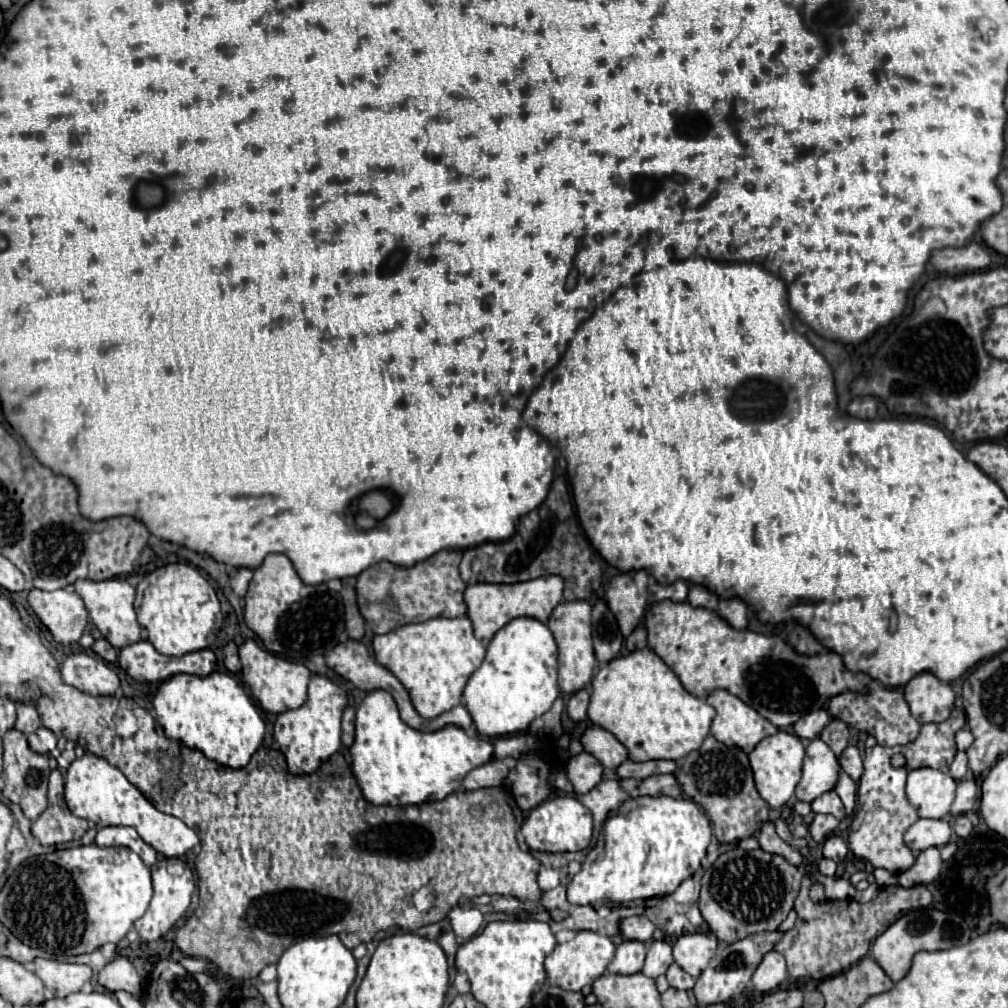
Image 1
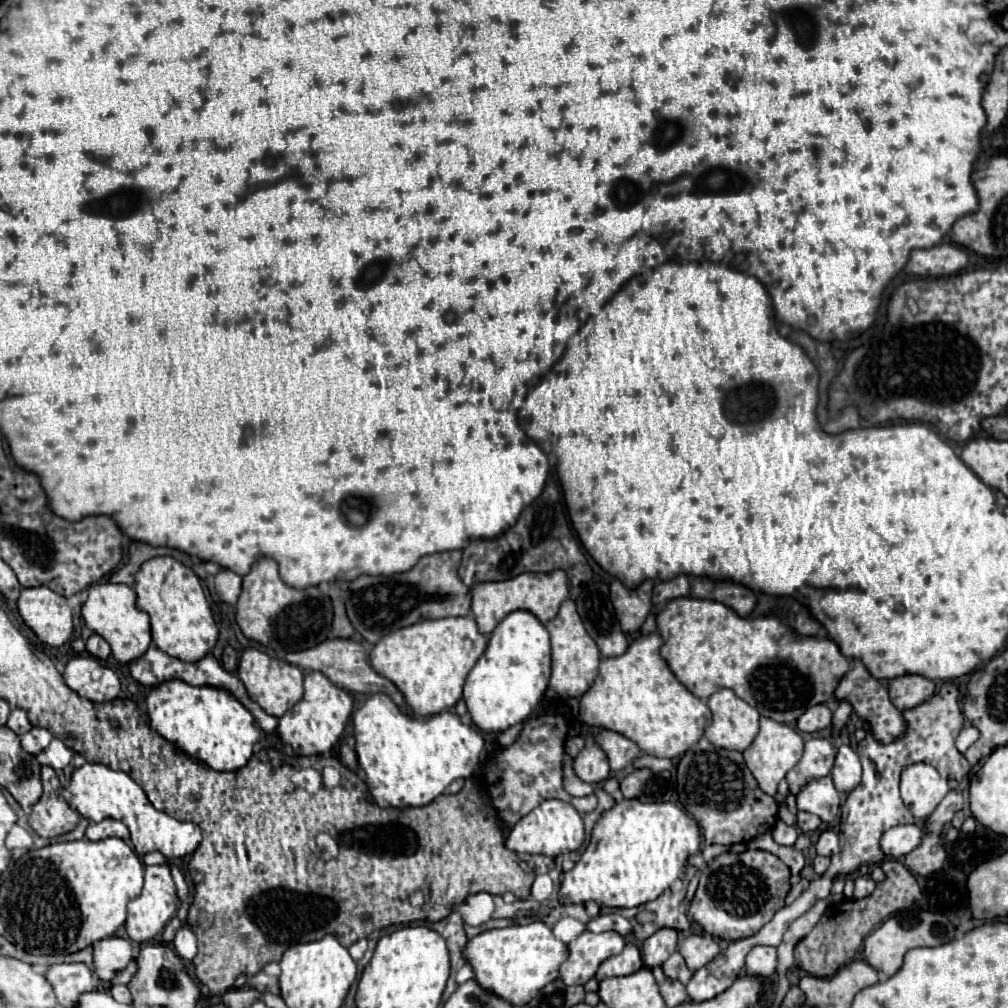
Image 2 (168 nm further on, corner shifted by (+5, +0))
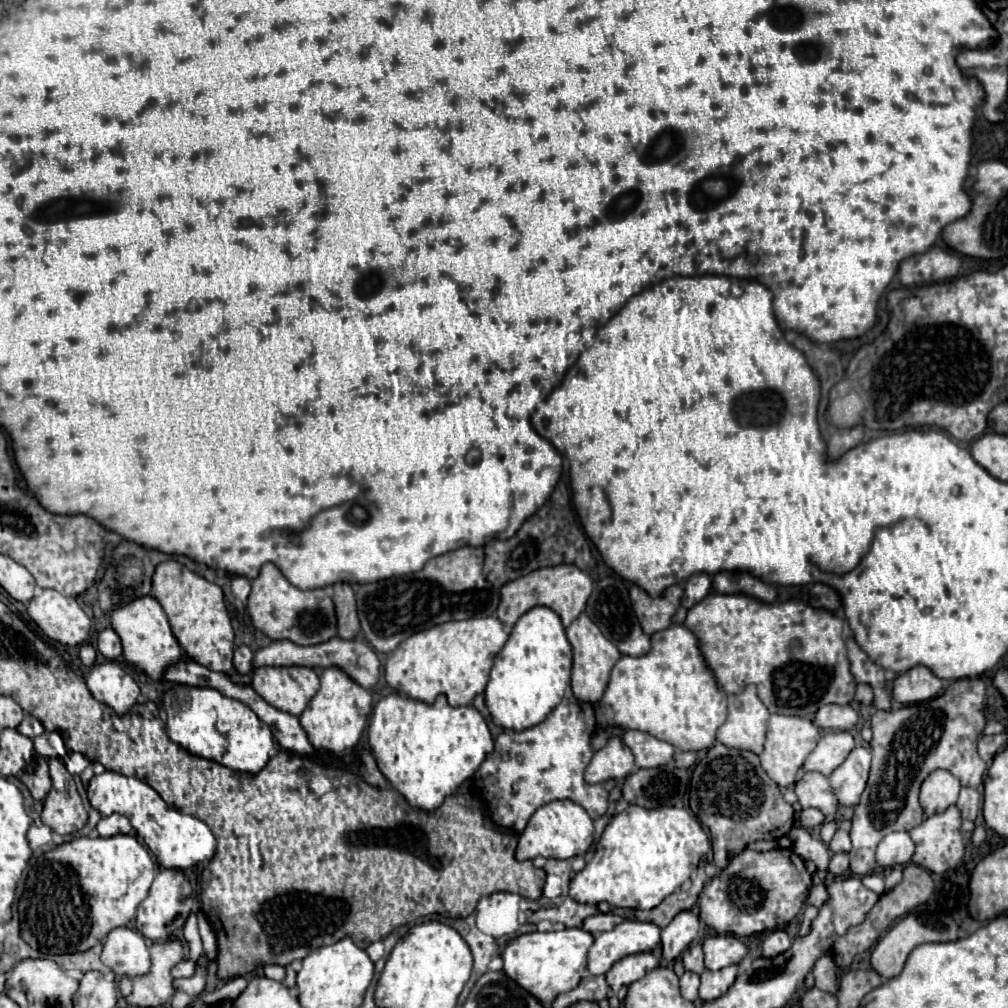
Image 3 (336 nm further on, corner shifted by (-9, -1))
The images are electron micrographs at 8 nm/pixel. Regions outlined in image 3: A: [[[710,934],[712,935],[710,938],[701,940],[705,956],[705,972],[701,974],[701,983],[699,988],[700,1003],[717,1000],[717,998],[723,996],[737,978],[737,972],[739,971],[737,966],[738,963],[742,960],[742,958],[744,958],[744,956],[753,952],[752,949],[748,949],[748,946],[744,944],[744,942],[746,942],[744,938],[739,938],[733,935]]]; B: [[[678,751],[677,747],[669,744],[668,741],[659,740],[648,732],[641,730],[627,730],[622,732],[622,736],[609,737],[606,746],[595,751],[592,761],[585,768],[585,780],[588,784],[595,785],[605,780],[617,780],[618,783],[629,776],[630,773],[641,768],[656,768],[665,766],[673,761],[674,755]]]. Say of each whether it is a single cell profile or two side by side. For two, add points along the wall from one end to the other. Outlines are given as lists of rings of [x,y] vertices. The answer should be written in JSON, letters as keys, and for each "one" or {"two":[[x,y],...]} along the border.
{"A":{"two":[[736,965],[727,965],[714,970],[705,969]]},"B":{"two":[[622,736],[621,739],[631,750],[634,762],[638,767]]}}

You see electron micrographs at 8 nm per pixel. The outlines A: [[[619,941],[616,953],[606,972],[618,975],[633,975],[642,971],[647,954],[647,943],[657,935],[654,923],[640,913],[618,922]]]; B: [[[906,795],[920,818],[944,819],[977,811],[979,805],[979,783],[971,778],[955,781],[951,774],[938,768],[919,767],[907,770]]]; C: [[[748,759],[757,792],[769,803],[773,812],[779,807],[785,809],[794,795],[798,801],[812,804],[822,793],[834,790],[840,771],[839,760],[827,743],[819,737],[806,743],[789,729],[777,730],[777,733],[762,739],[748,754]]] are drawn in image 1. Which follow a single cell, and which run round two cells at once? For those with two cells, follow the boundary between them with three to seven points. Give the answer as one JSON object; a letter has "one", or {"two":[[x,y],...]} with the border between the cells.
{"A":{"two":[[621,940],[640,940],[646,944]]},"B":{"two":[[957,781],[955,796],[949,808],[949,816]]},"C":{"two":[[805,742],[801,776],[794,788],[794,794]]}}

